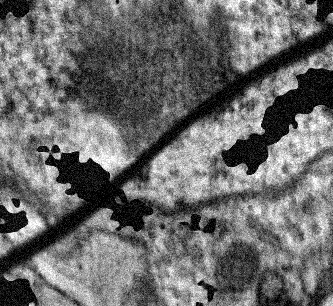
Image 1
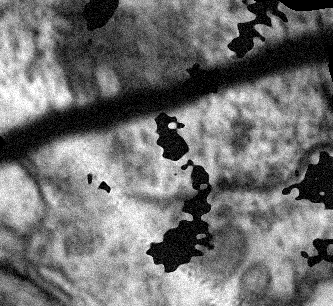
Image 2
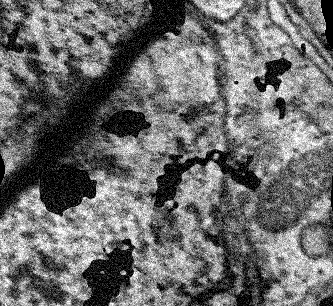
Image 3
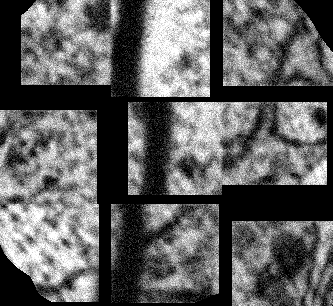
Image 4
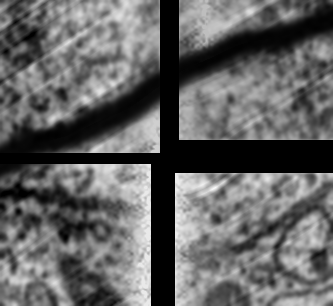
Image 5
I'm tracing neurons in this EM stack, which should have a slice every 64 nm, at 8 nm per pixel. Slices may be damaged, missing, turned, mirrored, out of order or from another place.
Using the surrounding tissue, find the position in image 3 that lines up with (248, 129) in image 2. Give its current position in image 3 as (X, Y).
(163, 239)

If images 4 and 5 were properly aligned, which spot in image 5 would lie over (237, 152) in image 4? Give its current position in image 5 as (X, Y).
(243, 241)

